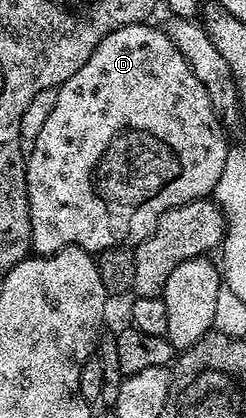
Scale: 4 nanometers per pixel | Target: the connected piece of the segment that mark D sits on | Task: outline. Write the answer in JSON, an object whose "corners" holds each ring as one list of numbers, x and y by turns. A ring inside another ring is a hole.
{"corners":[[153,24,138,26,123,26,110,32,94,48,90,60,70,76,70,80,63,82,56,90,54,112,42,124,42,132,31,143,24,163,24,175,28,185,28,219,32,229,32,250,37,255,47,256,63,250,65,246,78,246,81,250,99,252,108,250,112,246,125,244,139,244,146,241,156,228,156,223,167,215,169,210,177,206,187,206,189,202,204,200,215,191,218,176,222,176,222,168,226,168,226,156,230,149,228,138,224,135,225,123,212,103,212,97,206,92,202,80,194,76,194,72,178,52,178,48,170,40,170,36,163,29]]}

